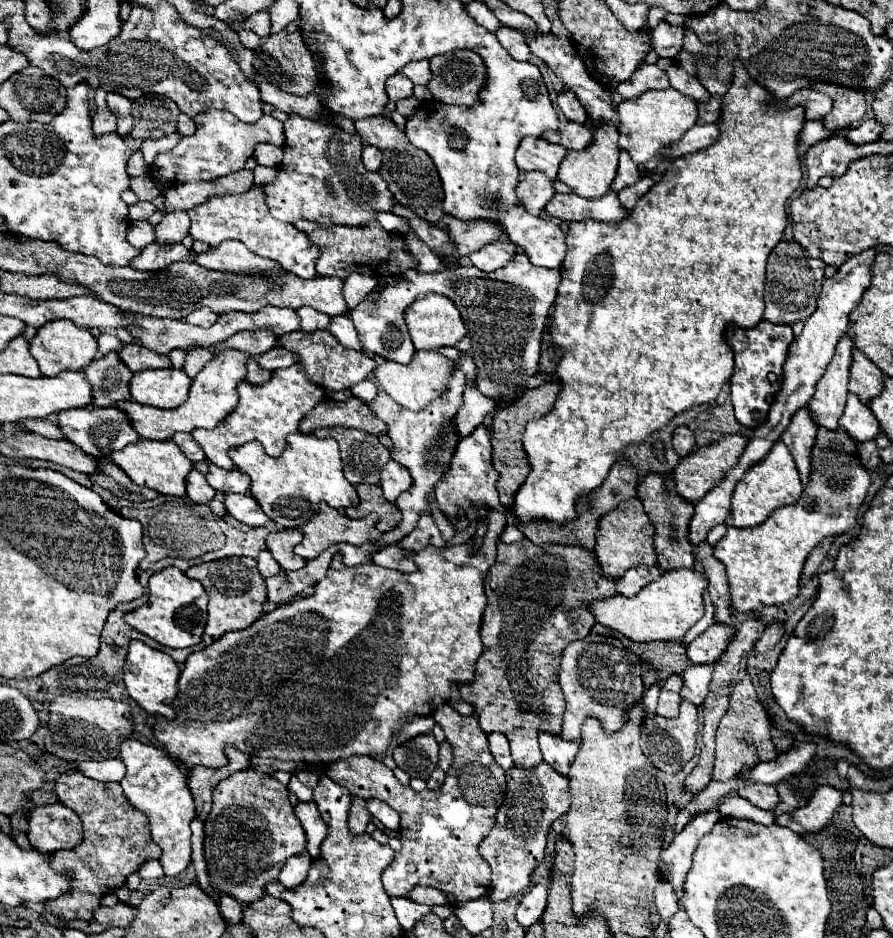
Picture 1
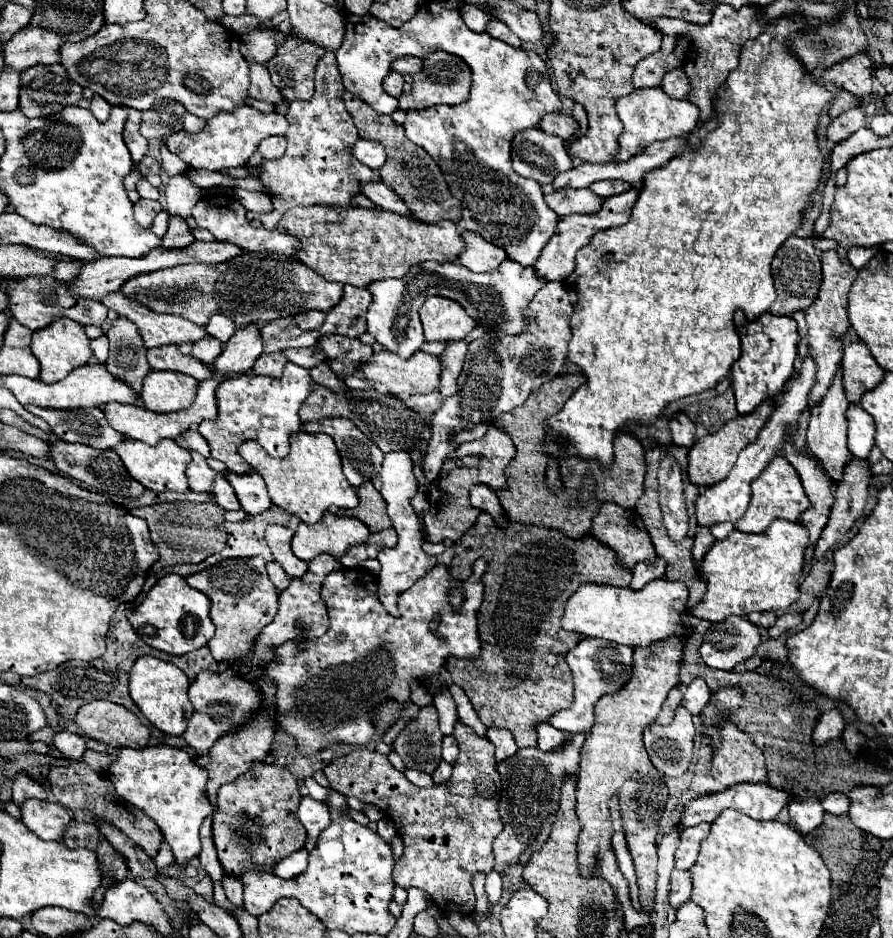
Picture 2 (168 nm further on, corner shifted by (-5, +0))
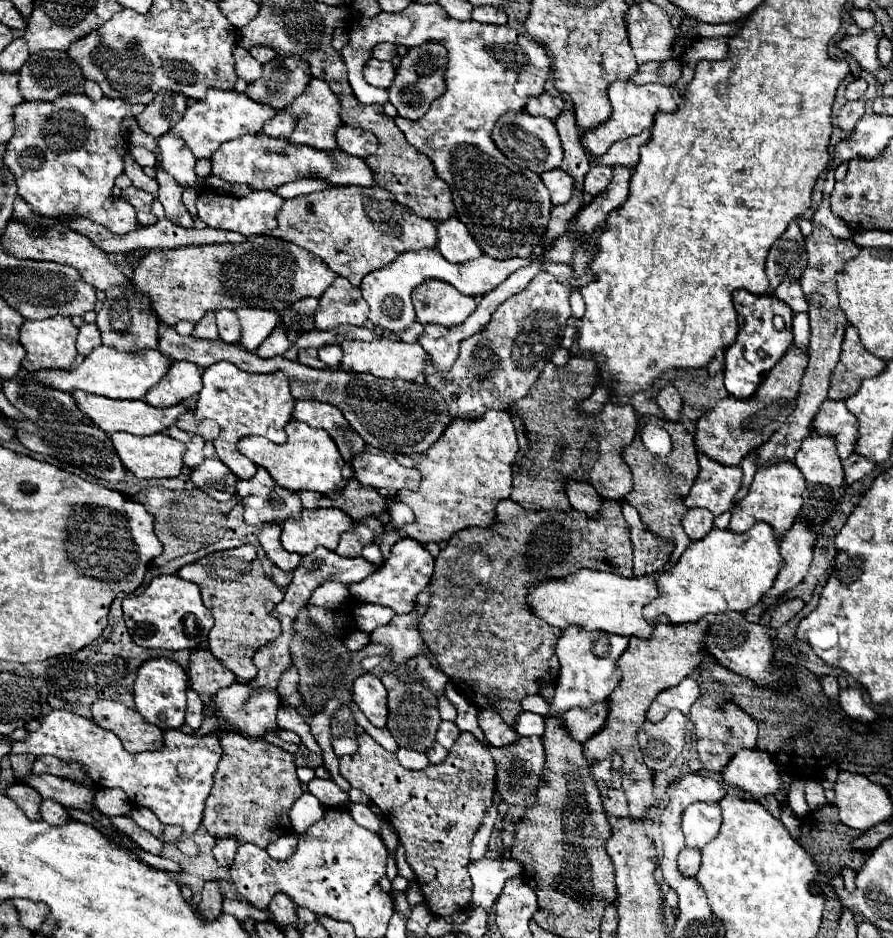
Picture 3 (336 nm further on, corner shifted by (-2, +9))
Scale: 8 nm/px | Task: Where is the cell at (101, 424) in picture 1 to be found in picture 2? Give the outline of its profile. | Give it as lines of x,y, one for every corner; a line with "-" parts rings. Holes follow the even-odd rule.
26,406
26,410
30,410
32,414
44,418
52,432
62,438
64,442
78,442
78,444
88,444
94,446
98,450
108,450
114,448
118,442
124,442
126,436
118,434
110,422
106,420
106,414
100,408
78,408
78,410
46,410
46,408
38,408
38,406

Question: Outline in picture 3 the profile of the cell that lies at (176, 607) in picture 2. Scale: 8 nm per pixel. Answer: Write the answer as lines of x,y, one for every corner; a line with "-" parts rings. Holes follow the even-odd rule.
159,575
139,597
125,597
123,615
135,645
143,649
197,649
213,627
211,611
205,609
199,587
179,575

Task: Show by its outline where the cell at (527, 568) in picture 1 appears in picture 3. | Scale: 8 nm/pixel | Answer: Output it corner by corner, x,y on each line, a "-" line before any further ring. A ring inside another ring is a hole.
503,499
497,503
497,521
491,527
469,527
449,539
447,547
435,559
435,573
429,583
431,603
419,623
419,631
427,649
437,659
437,667
477,709
495,709
507,725
513,725
523,711
521,699
539,693
541,677
545,679
559,673
555,643
561,637
561,629
533,617
525,599
529,587
535,583
579,569
611,571
621,577
633,577
633,545
629,525
621,513
621,501
603,499
603,505
593,519
575,509
527,511
511,499

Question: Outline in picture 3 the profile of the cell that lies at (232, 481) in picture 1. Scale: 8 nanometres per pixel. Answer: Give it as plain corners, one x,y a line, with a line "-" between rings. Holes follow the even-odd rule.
259,467
255,477
251,477
249,481
237,481
237,493
241,497
241,503
245,507
243,519
247,519
247,525
263,525
263,523
283,523
289,517
299,519
299,511
301,501
297,493
291,493
287,489
281,489
281,485
275,485
275,481
271,479
271,475

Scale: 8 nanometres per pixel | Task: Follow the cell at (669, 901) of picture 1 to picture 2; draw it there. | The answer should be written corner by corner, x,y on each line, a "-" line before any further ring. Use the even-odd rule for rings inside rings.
674,870
670,878
670,906
676,910
676,906
682,906
690,900
690,872

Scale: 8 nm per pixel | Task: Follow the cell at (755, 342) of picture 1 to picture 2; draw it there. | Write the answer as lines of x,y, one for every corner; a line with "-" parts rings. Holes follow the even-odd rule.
762,314
754,322
746,322
742,340
742,356
732,364
732,388
736,394
736,408
740,414
754,412
762,402
776,400
784,392
786,380
794,374
794,360
798,356
798,328
790,316

